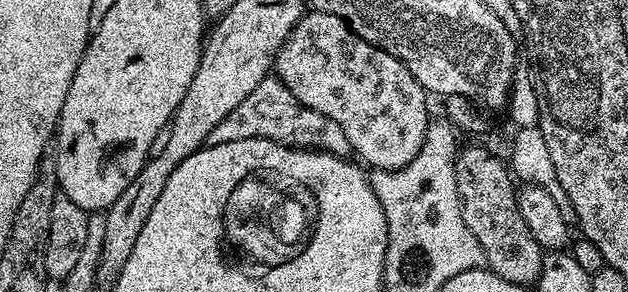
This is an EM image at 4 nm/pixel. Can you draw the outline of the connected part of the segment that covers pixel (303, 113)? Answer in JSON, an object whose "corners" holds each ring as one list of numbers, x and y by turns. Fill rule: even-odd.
{"corners":[[269,75,265,81,258,83,222,123,210,131,207,144,234,143,238,139,270,139,274,143,288,145,291,149,319,149,325,153,335,153,337,157,348,157,352,153,346,134,334,119,326,119,326,115,318,115,310,107,298,103,294,95,280,81,279,77]]}

